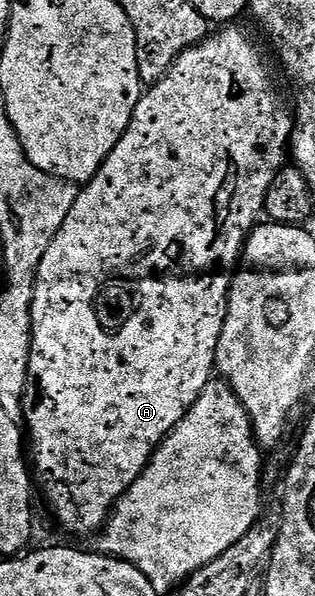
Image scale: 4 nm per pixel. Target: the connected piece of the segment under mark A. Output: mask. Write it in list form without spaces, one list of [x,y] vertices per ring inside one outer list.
[[[236,27],[221,28],[224,29],[221,33],[213,32],[195,47],[186,50],[170,66],[168,74],[141,96],[138,107],[134,107],[132,112],[130,127],[126,127],[122,139],[118,139],[106,163],[102,163],[98,172],[77,192],[74,207],[70,207],[70,215],[66,215],[62,227],[58,227],[58,235],[54,235],[50,247],[46,247],[42,263],[38,263],[22,421],[26,426],[27,440],[28,437],[32,440],[30,461],[34,466],[35,484],[39,492],[40,489],[44,492],[57,523],[76,537],[99,534],[107,525],[117,501],[140,478],[152,454],[160,448],[172,428],[188,414],[208,382],[213,380],[216,348],[226,319],[232,274],[236,272],[248,234],[256,228],[264,213],[264,200],[270,183],[290,161],[293,110],[284,106],[272,82],[272,69],[263,51],[242,30],[232,28]]]

